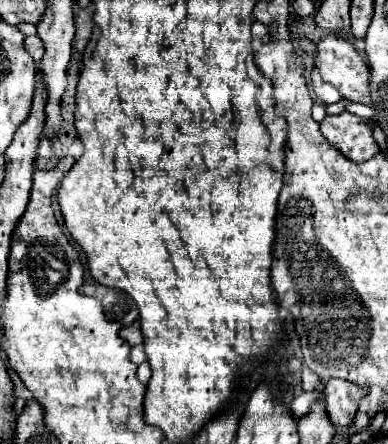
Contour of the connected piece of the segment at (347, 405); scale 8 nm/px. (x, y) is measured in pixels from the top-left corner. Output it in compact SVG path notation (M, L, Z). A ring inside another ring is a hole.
M329 379L325 385L325 403L331 423L337 427L351 427L359 409L359 401L367 393L367 387L359 387L351 381Z

